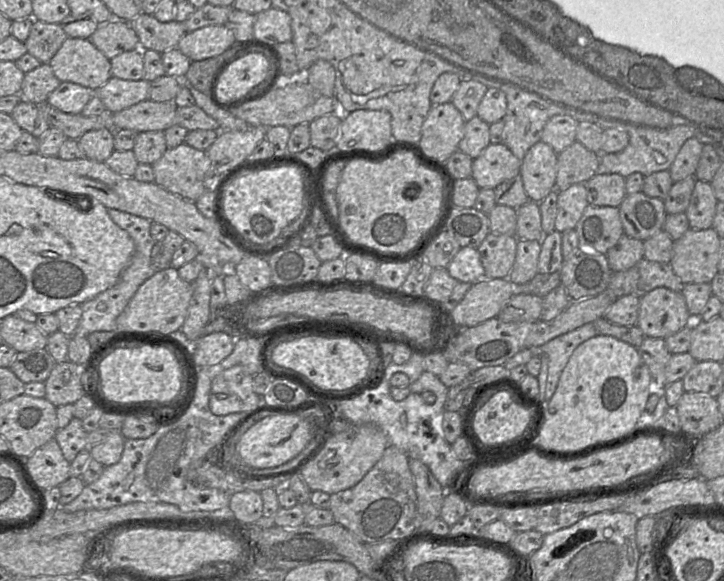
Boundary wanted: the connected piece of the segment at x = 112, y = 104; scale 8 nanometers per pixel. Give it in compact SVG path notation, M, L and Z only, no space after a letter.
M111 77L107 83L93 90L106 106L108 113L116 113L150 99L150 83L146 79L128 80Z

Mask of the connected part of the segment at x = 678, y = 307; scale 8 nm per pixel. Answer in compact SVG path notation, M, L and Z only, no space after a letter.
M658 287L640 298L637 326L645 337L666 339L694 321L682 292Z

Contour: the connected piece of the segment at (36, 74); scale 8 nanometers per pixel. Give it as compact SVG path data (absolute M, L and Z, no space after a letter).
M41 63L35 69L25 73L20 91L21 100L43 104L59 84L60 80L51 66L48 63Z

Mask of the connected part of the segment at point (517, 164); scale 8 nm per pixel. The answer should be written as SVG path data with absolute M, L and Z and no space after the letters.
M490 143L472 161L471 177L480 189L494 189L499 184L520 175L521 160L503 143Z

